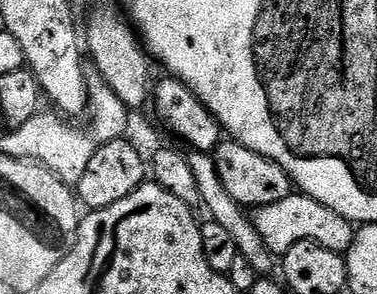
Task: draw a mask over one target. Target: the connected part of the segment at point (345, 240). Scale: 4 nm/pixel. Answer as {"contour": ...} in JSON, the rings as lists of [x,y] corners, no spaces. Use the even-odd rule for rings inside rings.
{"contour":[[[293,193],[289,197],[285,197],[285,201],[277,201],[273,205],[254,208],[253,222],[257,233],[263,238],[263,244],[275,257],[282,257],[289,248],[297,245],[297,241],[313,241],[317,245],[325,245],[325,249],[345,253],[351,248],[351,243],[355,240],[356,228],[349,220],[341,217],[341,213],[333,213],[333,209],[321,205],[321,201],[313,201],[313,197],[302,193]]]}

